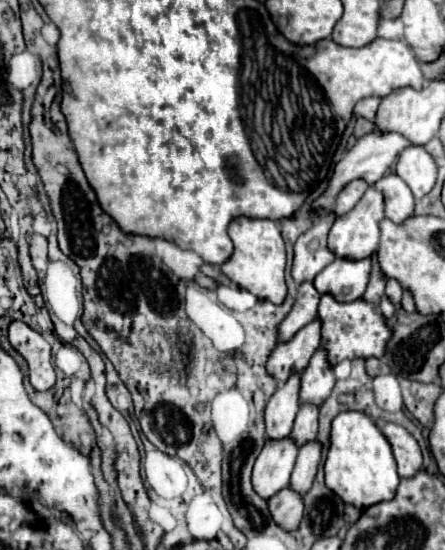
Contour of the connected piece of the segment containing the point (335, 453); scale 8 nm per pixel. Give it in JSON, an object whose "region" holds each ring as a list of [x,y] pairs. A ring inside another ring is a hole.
{"region":[[[346,411],[336,415],[330,429],[330,447],[324,461],[326,487],[334,491],[344,503],[356,509],[368,509],[378,501],[388,501],[394,497],[398,487],[398,473],[392,449],[380,429],[370,417],[358,411]]]}

